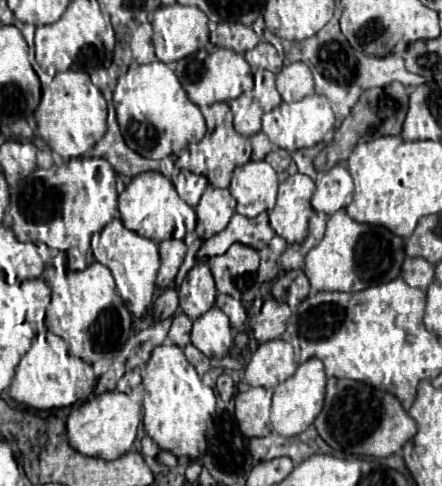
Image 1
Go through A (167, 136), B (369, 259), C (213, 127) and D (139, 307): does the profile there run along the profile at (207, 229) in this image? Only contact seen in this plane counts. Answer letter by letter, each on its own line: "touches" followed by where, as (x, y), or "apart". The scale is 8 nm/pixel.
A: apart
B: apart
C: touches (217, 187)
D: apart

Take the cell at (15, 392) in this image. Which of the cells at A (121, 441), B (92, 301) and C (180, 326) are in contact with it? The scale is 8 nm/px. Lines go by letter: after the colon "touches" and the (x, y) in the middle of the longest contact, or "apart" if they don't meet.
A: touches (80, 402)
B: touches (70, 348)
C: apart

